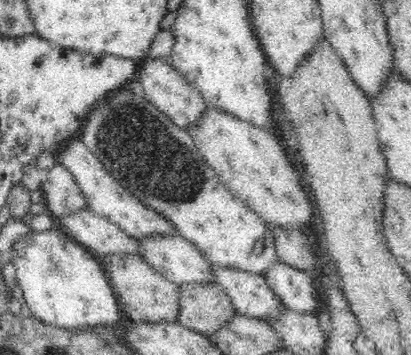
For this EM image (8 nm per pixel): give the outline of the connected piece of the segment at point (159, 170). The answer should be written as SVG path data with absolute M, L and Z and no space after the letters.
M127 86L107 93L105 99L95 103L95 109L90 111L91 121L87 129L82 129L85 131L80 137L82 143L119 182L121 188L143 205L166 217L175 226L176 233L195 245L211 265L264 275L268 267L272 268L275 263L279 263L275 236L266 221L219 182L217 173L211 166L207 166L190 133L170 121L147 97L136 95Z

